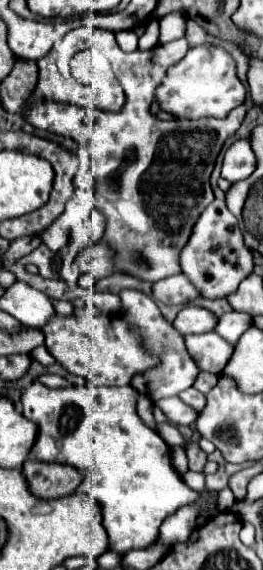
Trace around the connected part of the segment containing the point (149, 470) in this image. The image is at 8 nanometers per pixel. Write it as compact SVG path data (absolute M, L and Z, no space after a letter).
M32 382L22 394L24 416L38 426L36 440L32 444L30 456L44 462L64 462L76 466L84 472L84 482L76 488L78 494L90 494L98 500L104 516L104 528L108 532L110 550L116 554L126 554L128 550L142 550L156 542L158 528L162 520L174 514L182 506L200 506L200 516L210 518L218 510L216 492L196 492L186 486L182 476L172 466L170 446L160 438L160 434L148 428L136 414L138 392L132 386L124 388L94 388L94 386L70 386L70 388L48 388L40 382Z

